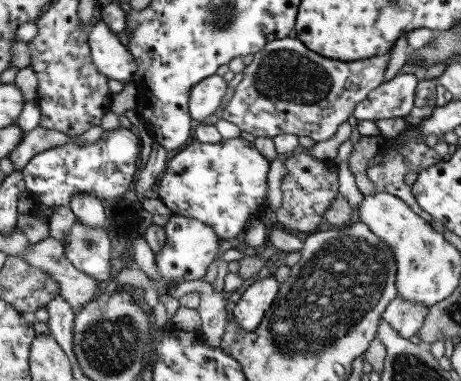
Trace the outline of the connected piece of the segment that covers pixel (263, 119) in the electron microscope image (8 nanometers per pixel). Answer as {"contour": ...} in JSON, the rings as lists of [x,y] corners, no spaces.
{"contour":[[[296,38],[273,40],[264,44],[259,52],[253,54],[249,65],[243,67],[242,78],[221,110],[221,118],[254,137],[273,138],[273,135],[289,133],[307,136],[314,142],[329,140],[337,132],[339,124],[343,124],[351,116],[355,104],[361,102],[368,92],[383,83],[383,71],[387,68],[389,53],[390,51],[387,51],[387,54],[341,62],[315,54]]]}

